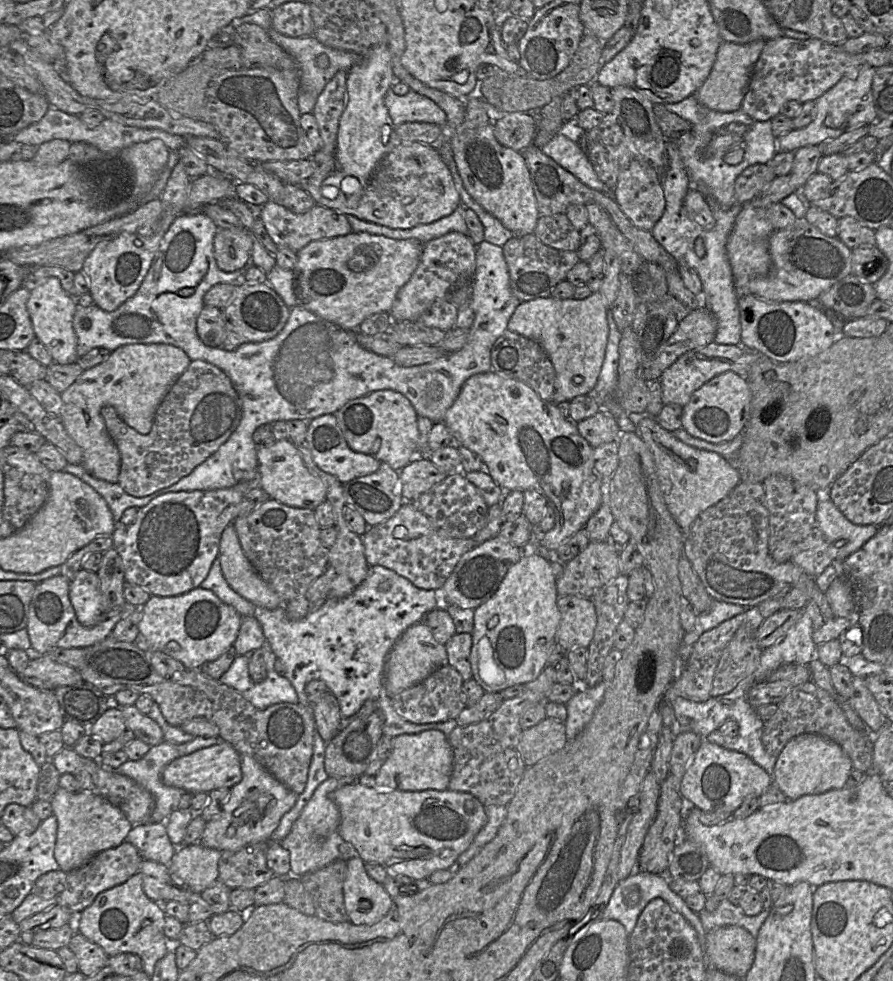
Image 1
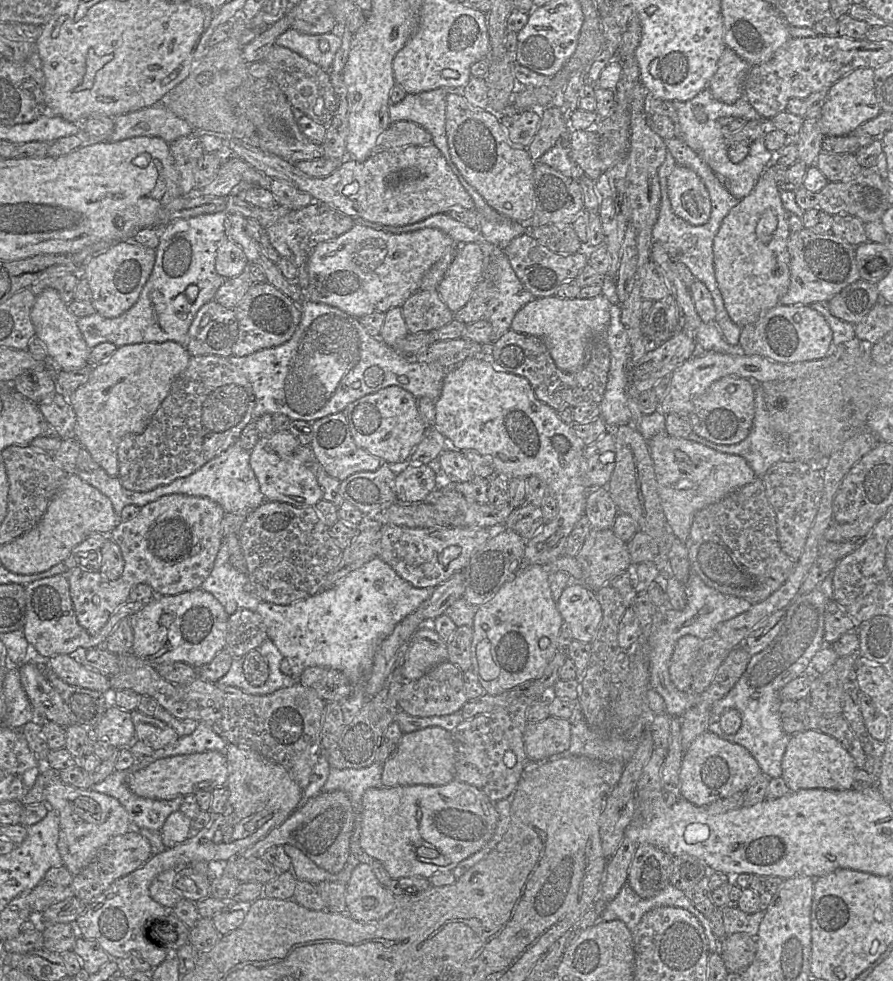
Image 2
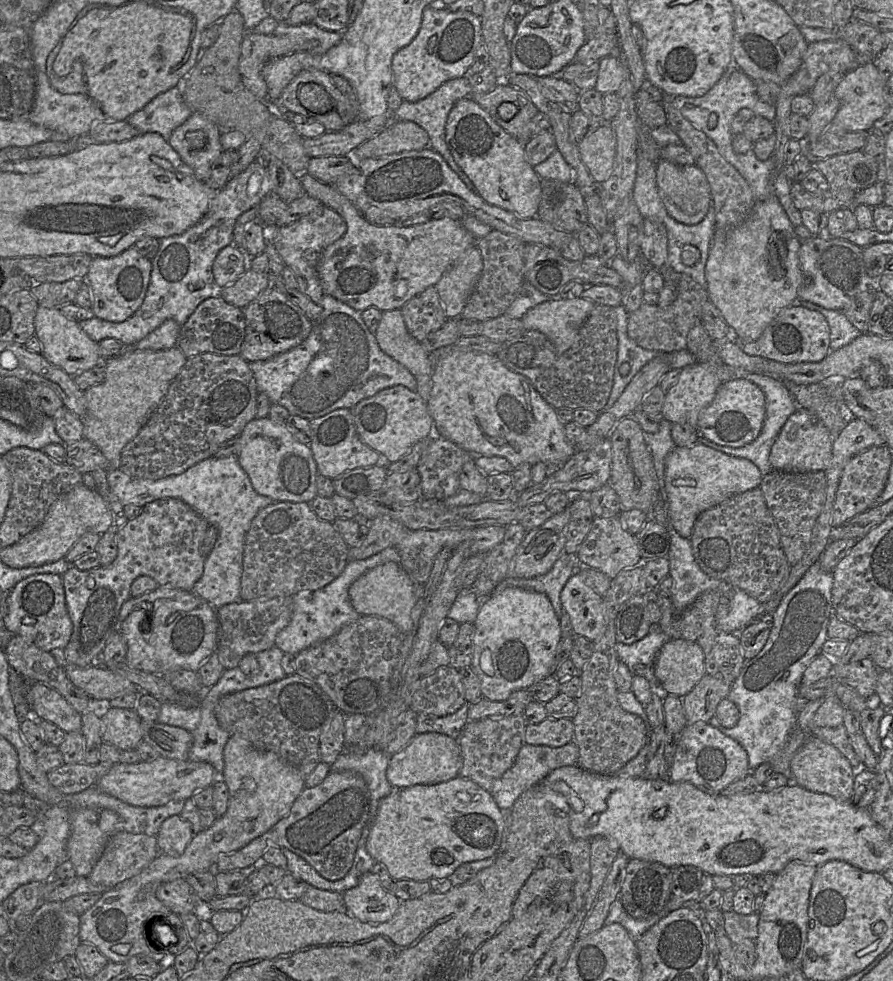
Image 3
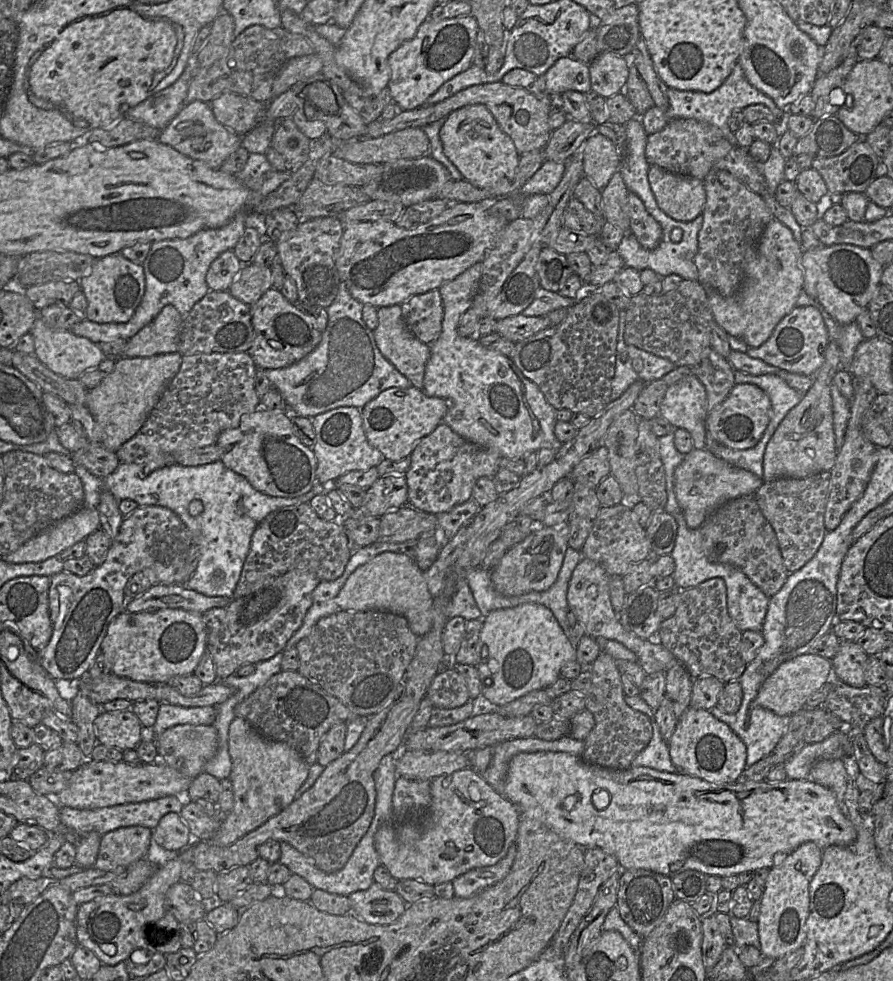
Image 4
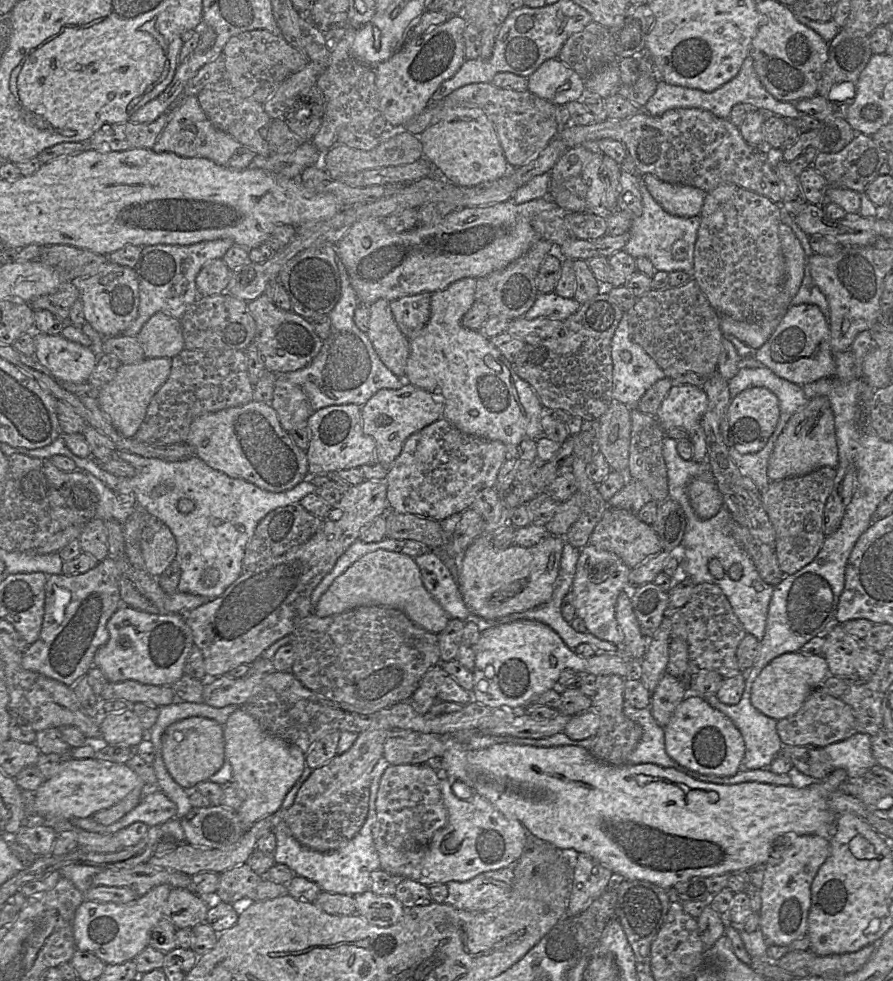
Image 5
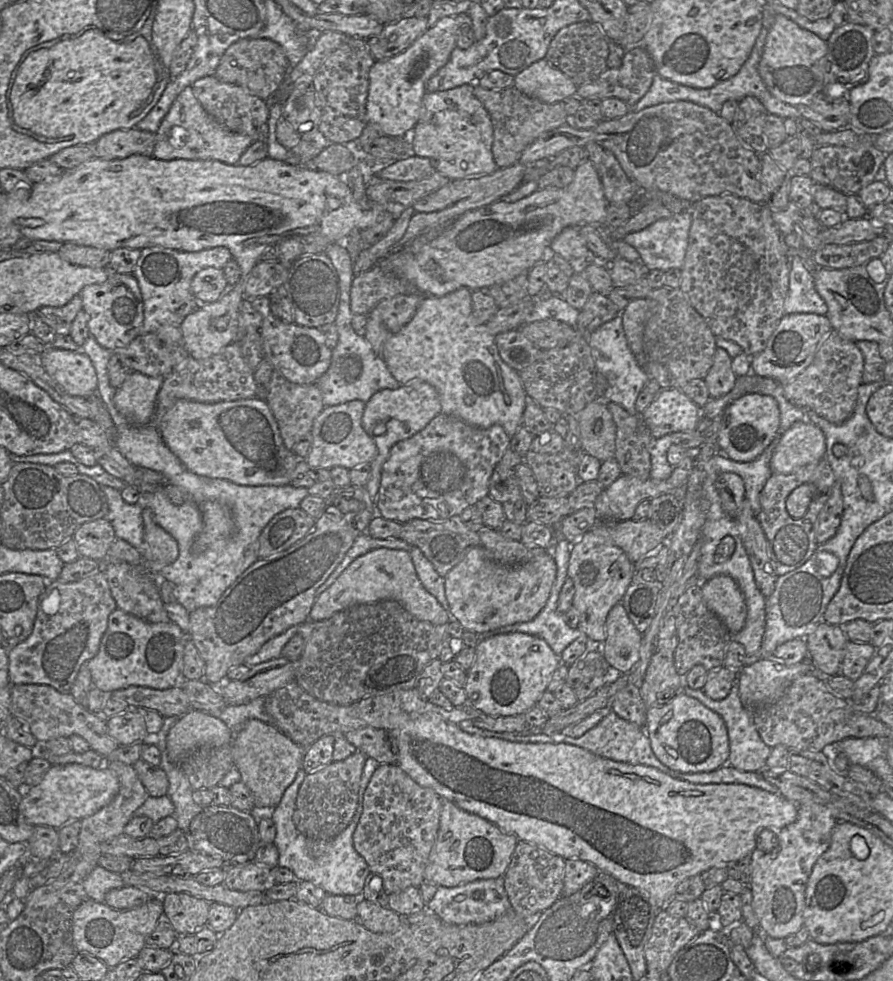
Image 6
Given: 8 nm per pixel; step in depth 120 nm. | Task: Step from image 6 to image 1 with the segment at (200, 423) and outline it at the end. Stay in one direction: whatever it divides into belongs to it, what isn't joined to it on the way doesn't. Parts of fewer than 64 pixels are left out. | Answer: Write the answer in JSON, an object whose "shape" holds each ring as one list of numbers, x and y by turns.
{"shape":[[289,439,278,440,269,447,258,447,257,459,258,486,267,492,270,499,290,507,313,511,326,501,326,484,308,470,299,449]]}

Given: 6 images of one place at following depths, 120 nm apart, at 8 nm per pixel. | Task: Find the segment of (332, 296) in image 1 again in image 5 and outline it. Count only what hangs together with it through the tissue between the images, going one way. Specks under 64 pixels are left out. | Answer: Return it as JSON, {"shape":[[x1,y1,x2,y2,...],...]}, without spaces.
{"shape":[[549,197,522,204,509,199,485,207,458,209,434,225,415,227,401,233,391,232,384,223,385,218,361,218,336,245,337,253,348,270,359,304,371,305,379,299,393,301,420,293,434,293,446,289,462,278,479,279,507,267,541,239,541,235,534,228,534,220,542,213,557,208,562,209]]}

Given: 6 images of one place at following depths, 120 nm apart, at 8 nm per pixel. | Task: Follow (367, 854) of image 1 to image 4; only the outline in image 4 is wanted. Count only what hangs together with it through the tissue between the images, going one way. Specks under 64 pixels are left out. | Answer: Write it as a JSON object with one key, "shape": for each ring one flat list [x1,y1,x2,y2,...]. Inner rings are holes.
{"shape":[[470,766,431,779,430,793,430,805,424,816,419,819,411,818,401,823,383,822,375,833,374,845,380,863,396,880,417,879,433,886,443,882,452,882,453,879,471,869,494,865,506,855,509,847,515,843,520,809,493,789,480,773],[470,783,476,783,480,789,478,801,469,797]]}

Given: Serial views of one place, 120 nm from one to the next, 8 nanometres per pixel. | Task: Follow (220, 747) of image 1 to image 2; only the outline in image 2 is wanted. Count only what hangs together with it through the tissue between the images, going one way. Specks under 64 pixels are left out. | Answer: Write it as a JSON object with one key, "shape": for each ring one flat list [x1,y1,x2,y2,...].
{"shape":[[206,751,176,755,158,759,129,775,128,787,139,797,154,800,172,800,176,797,195,795,199,791,210,791,225,786,228,767,224,753]]}

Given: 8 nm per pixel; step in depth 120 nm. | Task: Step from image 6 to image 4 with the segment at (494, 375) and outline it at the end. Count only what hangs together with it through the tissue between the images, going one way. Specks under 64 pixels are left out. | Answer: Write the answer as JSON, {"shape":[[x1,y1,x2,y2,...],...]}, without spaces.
{"shape":[[478,262,439,288,444,308,442,330,430,345,422,390,429,397,439,397,447,402,448,410,443,423,465,440,494,450,502,457,522,459,529,452,557,448,558,442,554,434,556,409,549,404,539,387,527,379,509,357,485,348,477,337,462,337,458,333,460,318,472,307,481,277,482,262]]}

